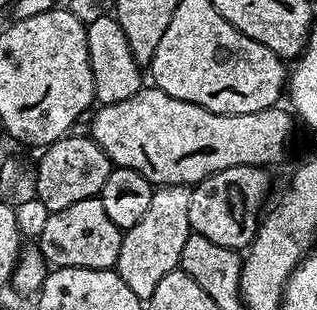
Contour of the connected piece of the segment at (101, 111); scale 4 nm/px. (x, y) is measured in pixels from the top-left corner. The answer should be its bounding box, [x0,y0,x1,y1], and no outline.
[88,88,296,188]

